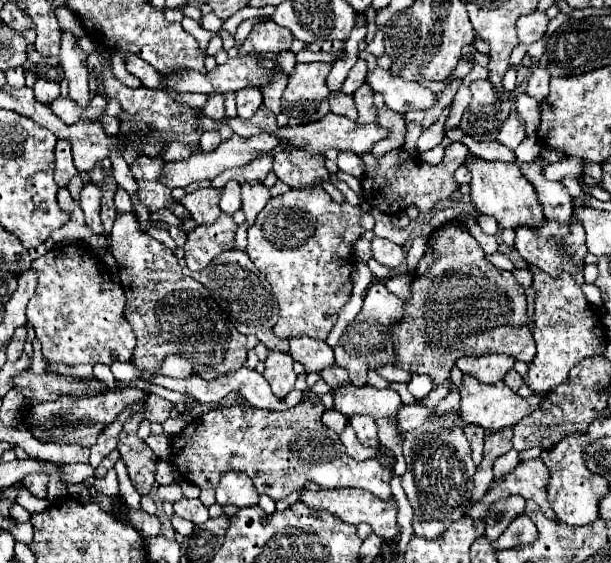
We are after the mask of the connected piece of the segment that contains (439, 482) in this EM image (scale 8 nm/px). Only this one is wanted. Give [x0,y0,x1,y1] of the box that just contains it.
[402,429,476,539]

